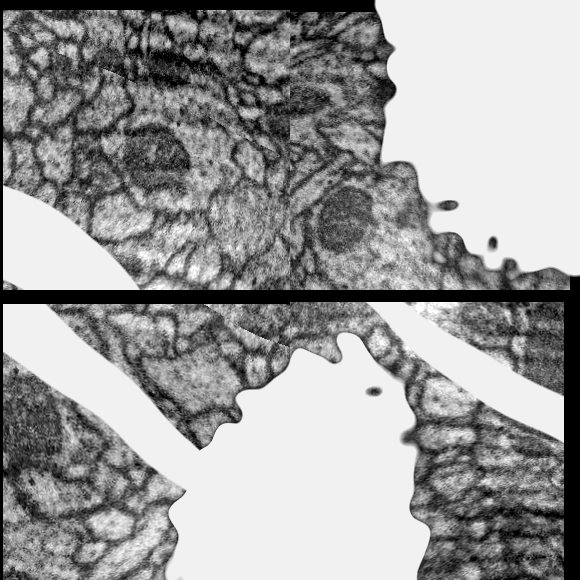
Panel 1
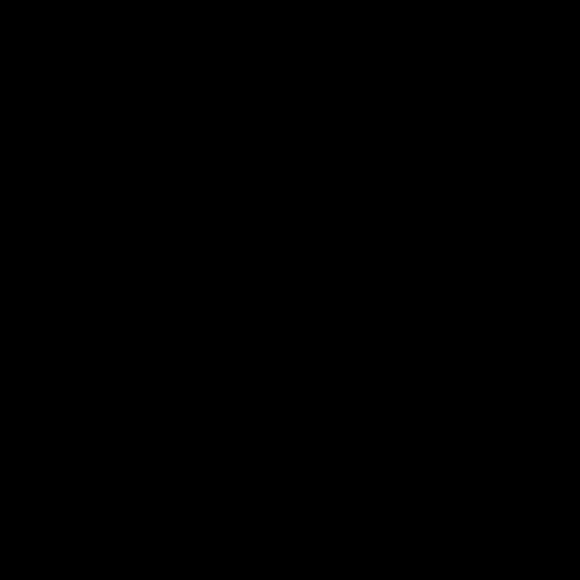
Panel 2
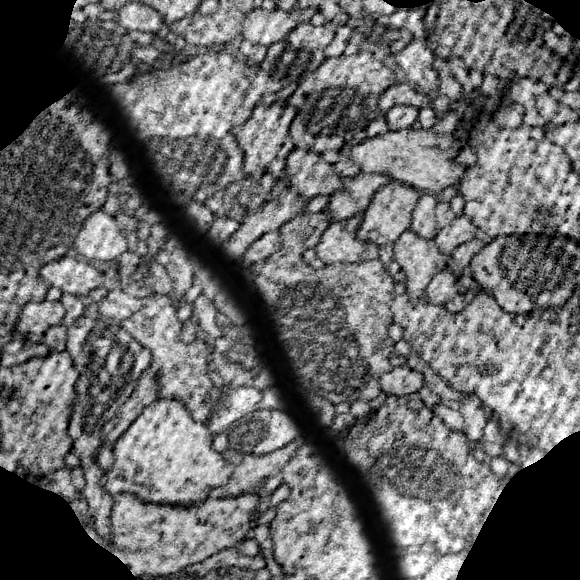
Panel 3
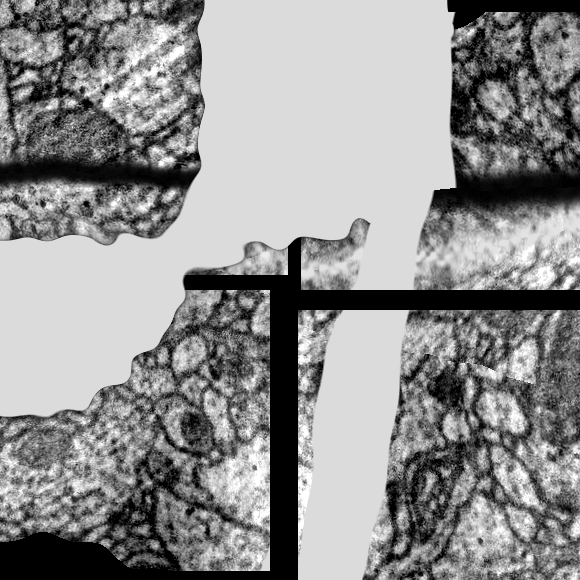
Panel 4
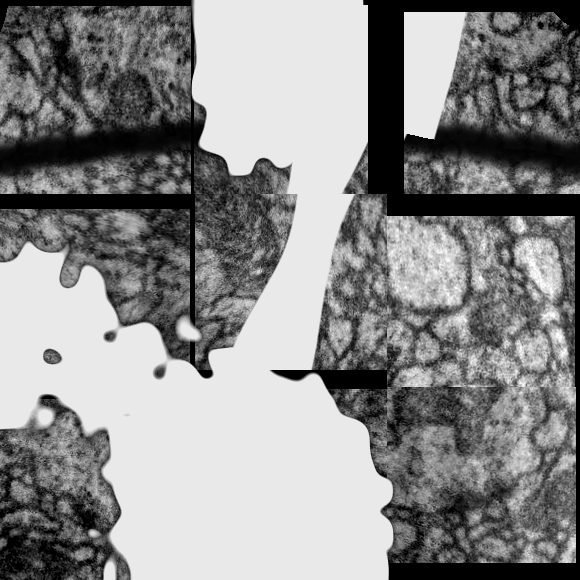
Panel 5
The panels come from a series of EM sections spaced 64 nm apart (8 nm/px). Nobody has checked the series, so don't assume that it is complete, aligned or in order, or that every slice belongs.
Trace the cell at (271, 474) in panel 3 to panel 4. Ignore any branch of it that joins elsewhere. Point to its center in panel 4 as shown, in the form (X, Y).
(168, 466)

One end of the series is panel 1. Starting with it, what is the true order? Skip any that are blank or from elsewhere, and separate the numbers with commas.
1, 3, 4, 5

